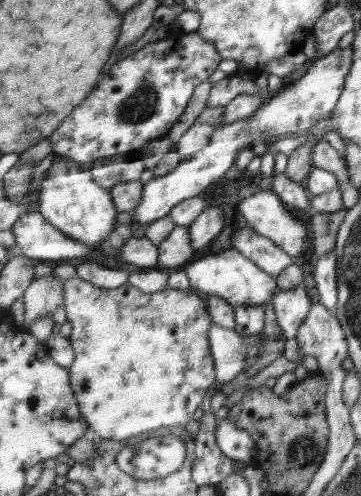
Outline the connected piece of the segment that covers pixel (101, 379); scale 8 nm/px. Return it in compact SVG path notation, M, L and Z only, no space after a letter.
M78 276L63 281L64 288L64 311L68 323L72 324L72 332L69 340L73 347L75 358L71 367L71 388L75 391L76 400L79 403L79 411L82 412L84 420L87 421L89 433L96 434L100 438L118 440L126 442L126 439L138 436L142 433L157 430L160 427L184 427L194 420L194 411L200 405L200 401L206 395L206 389L212 385L214 377L215 363L212 363L210 329L211 314L206 313L204 301L196 295L196 288L186 288L183 290L166 289L156 293L144 293L137 287L126 282L116 289L104 289L96 287L88 280L80 279Z

